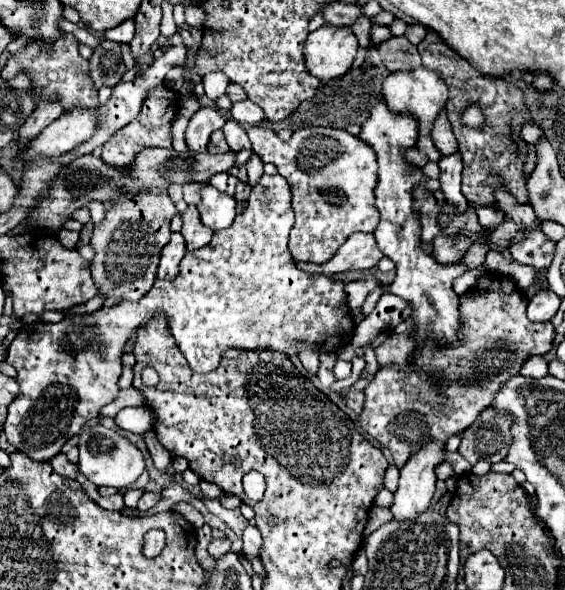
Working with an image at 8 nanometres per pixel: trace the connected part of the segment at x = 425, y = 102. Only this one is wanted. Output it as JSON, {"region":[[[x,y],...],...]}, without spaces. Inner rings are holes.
{"region":[[[419,66],[419,68],[409,70],[409,72],[393,72],[383,82],[383,96],[385,96],[385,104],[389,106],[391,112],[409,114],[417,120],[419,134],[417,134],[415,148],[419,152],[423,152],[427,156],[427,160],[433,160],[433,162],[441,160],[441,152],[435,148],[433,138],[431,138],[433,124],[435,124],[439,112],[445,108],[445,102],[447,102],[447,96],[449,96],[447,86],[441,80],[441,76],[435,70],[429,70],[425,66]]]}

